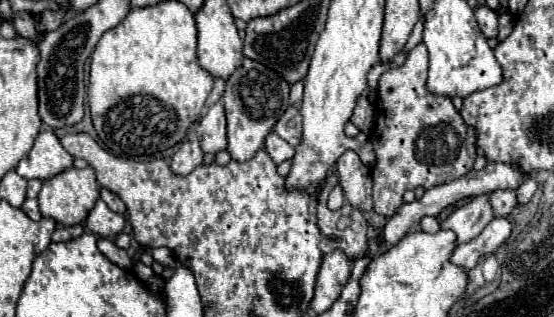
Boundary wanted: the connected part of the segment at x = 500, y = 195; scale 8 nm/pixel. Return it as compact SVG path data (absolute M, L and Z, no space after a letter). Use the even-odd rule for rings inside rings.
M499 189L491 193L491 205L497 217L507 217L517 207L517 191L515 189Z

